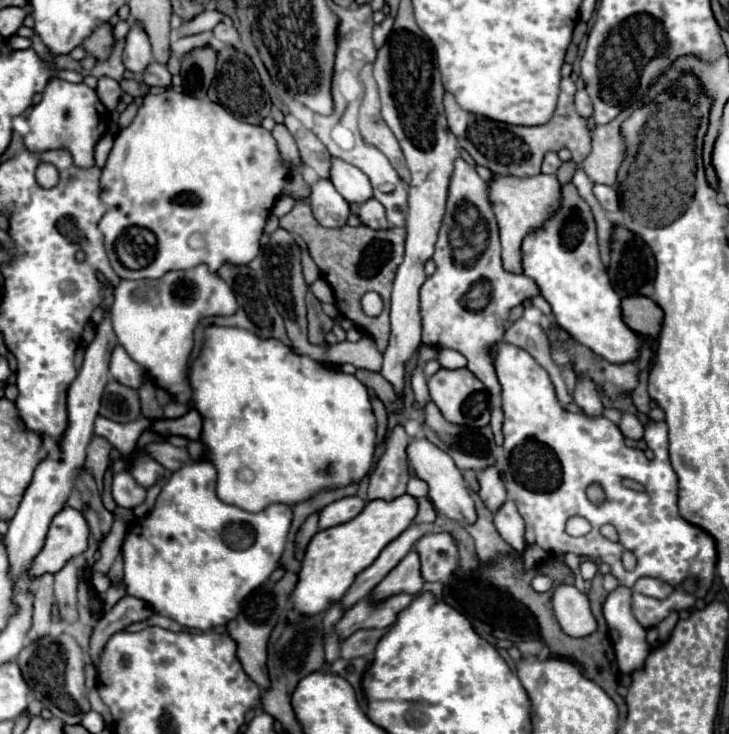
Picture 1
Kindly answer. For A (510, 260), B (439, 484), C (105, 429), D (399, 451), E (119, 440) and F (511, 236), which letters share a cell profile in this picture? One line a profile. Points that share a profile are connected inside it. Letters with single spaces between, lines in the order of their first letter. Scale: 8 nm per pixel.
A F
B
C E
D

